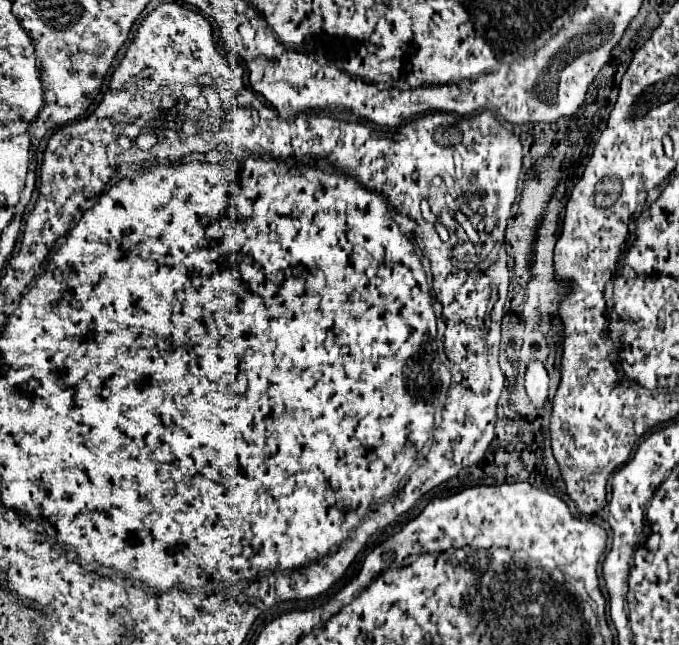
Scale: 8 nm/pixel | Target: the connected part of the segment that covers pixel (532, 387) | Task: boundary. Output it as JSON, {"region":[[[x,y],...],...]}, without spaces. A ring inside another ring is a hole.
{"region":[[[532,360],[528,362],[528,368],[526,368],[526,394],[530,396],[532,404],[534,406],[544,406],[544,402],[548,400],[548,374],[546,374],[546,368],[542,362],[538,360]]]}

